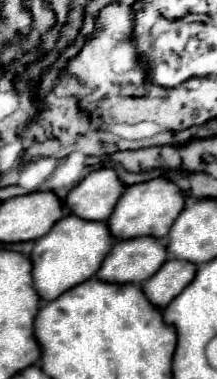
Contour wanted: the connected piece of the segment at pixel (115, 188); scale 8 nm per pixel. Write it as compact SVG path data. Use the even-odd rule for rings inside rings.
M101 167L91 171L75 189L65 197L65 205L73 215L87 221L105 221L117 205L117 197L125 191L125 185L117 181L117 171L111 167Z

